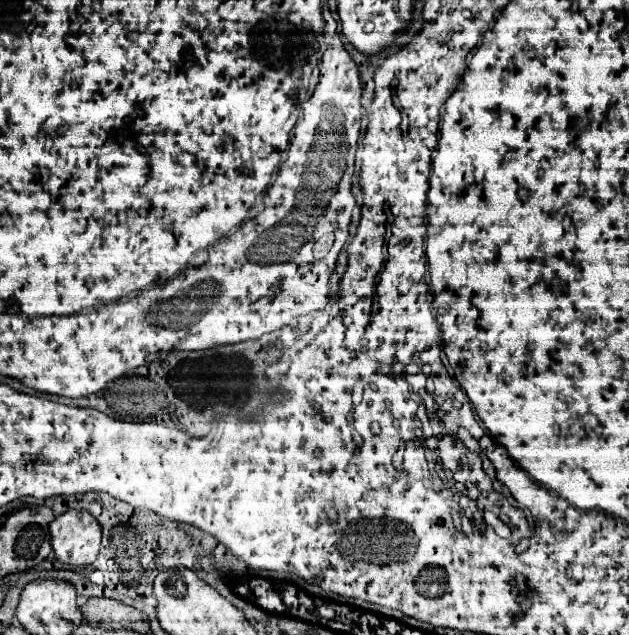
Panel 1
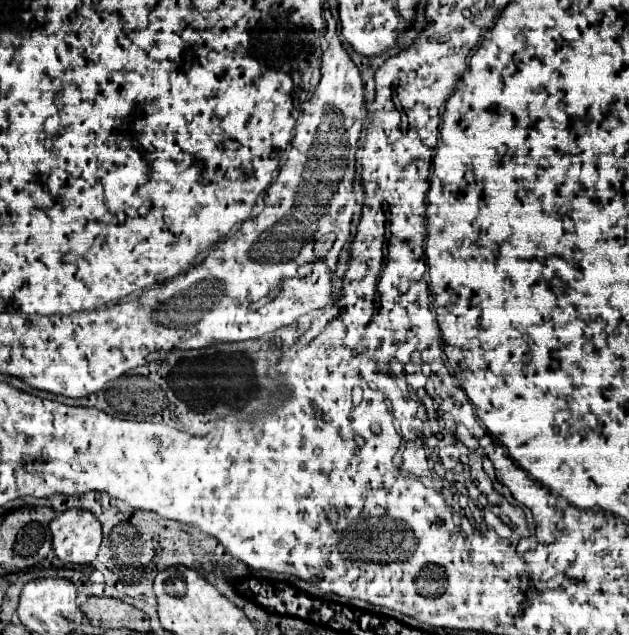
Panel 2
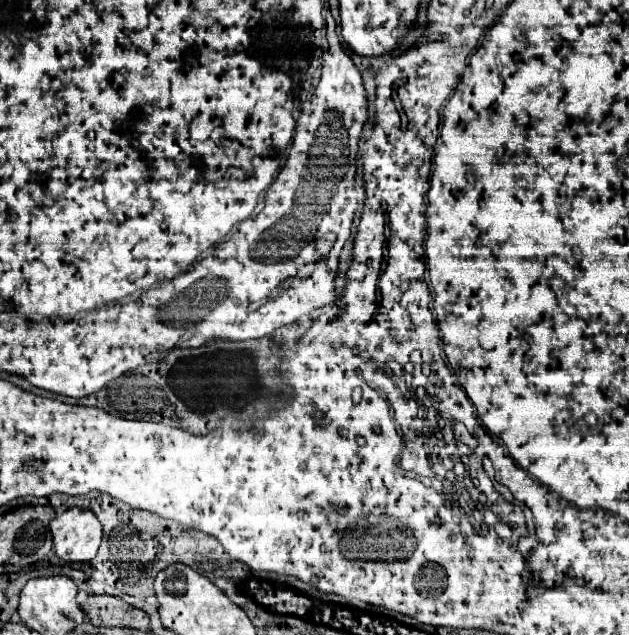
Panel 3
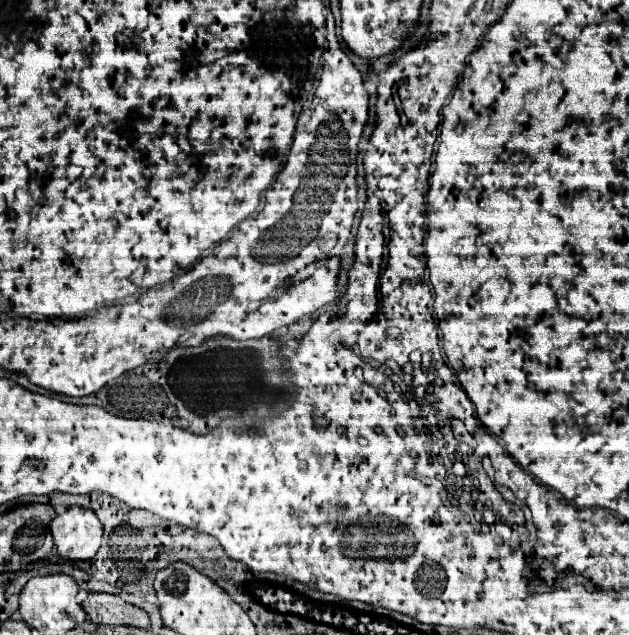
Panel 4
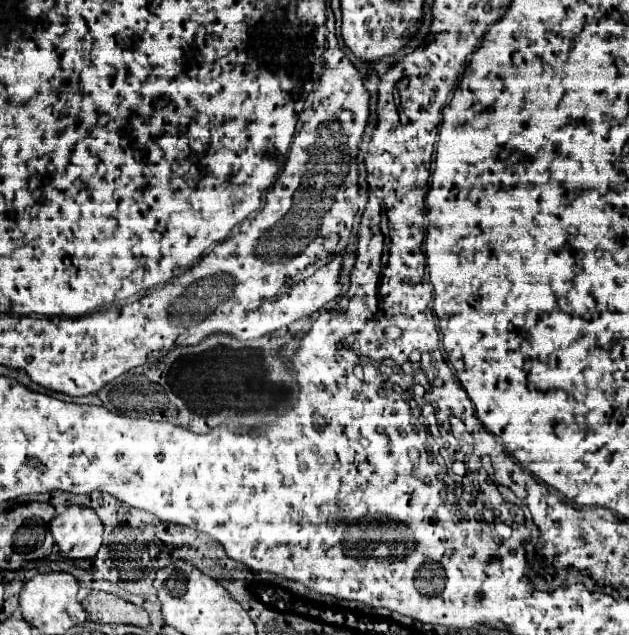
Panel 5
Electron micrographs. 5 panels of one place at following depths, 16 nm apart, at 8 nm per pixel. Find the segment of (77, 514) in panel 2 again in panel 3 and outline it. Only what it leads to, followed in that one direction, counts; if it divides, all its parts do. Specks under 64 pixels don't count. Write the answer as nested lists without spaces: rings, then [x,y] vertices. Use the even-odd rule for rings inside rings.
[[[70,508],[50,522],[56,556],[64,564],[90,562],[102,542],[102,524],[90,510]]]

